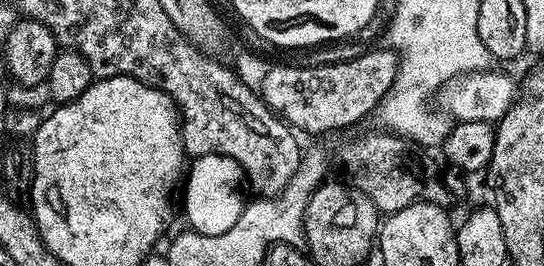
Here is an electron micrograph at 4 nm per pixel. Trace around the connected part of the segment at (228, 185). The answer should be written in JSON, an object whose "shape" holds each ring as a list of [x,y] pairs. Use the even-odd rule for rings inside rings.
{"shape":[[[211,153],[193,158],[187,168],[183,186],[184,213],[190,223],[189,228],[204,235],[222,235],[228,226],[238,223],[246,204],[240,193],[240,185],[243,186],[245,179],[244,168],[230,156]],[[224,208],[228,210],[225,221]]]}

